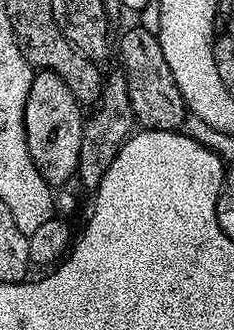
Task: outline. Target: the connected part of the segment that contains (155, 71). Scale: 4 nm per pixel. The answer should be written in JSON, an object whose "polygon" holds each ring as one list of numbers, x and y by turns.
{"polygon":[[133,25,120,39,120,63,124,66,122,74,130,97,133,120,150,131,180,131,190,112,178,89,178,81,174,81,174,73,170,73,170,65,166,65,157,32]]}

